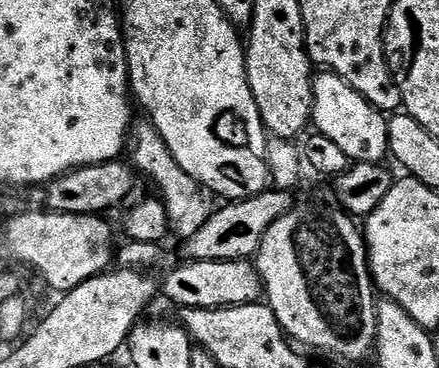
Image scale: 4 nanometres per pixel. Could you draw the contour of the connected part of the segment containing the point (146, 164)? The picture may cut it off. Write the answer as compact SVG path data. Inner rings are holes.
M144 120L144 122L136 121L134 123L129 135L129 154L130 150L130 165L142 177L144 174L159 189L157 194L163 202L164 208L167 209L170 229L175 234L179 233L180 239L183 240L191 238L193 232L201 232L201 228L205 228L205 224L217 209L216 199L213 197L212 191L204 188L196 178L189 176L189 172L185 172L185 168L181 168L181 164L177 164L177 160L173 160L173 152L169 152L161 132L154 122Z

